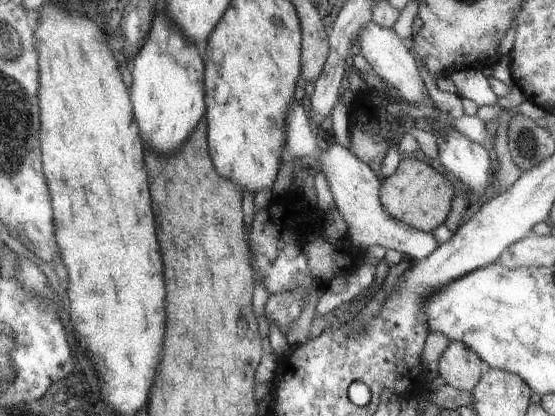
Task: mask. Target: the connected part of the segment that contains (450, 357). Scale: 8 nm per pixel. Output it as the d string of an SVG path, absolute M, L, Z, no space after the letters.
M455 340L449 342L437 366L437 374L445 381L445 385L456 390L470 392L482 376L479 356Z

